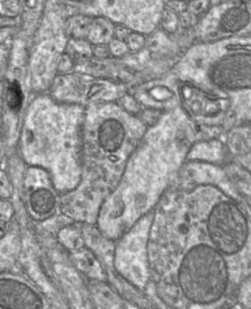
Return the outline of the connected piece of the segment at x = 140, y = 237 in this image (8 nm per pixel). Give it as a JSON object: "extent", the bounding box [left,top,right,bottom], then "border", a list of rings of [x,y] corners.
{"extent":[114,209,154,291],"border":[[[152,209],[141,216],[132,228],[115,242],[114,267],[116,271],[140,291],[143,291],[147,282],[151,280],[147,244],[153,220],[154,211]]]}

